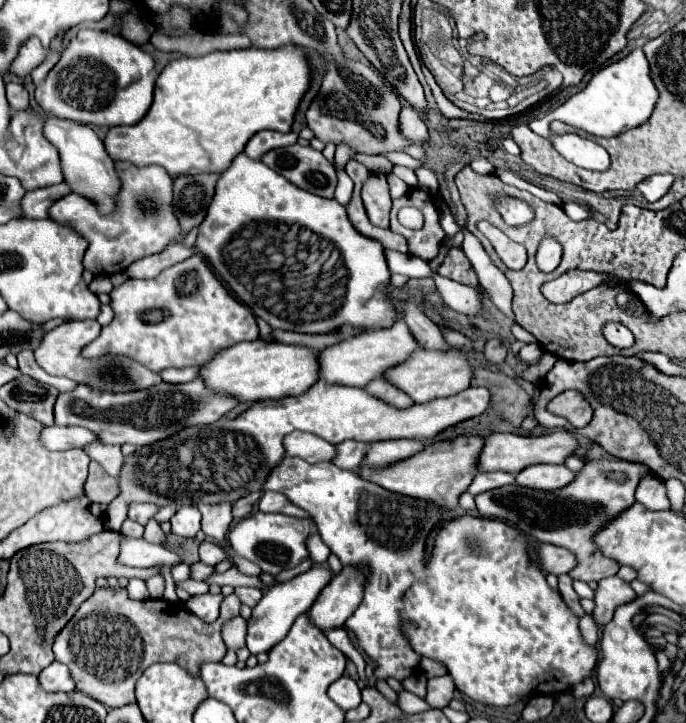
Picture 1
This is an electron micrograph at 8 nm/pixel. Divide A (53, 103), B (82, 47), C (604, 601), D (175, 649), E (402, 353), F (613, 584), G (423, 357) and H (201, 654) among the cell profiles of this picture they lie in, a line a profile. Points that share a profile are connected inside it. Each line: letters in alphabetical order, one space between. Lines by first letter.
A B
C F
D H
E
G

